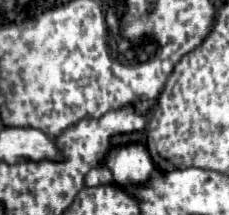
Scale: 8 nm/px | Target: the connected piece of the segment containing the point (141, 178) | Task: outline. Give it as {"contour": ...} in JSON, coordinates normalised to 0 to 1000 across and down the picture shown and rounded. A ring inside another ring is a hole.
{"contour":[[[568,670],[541,688],[498,688],[463,726],[463,772],[498,809],[498,847],[524,865],[594,865],[620,874],[672,791],[664,735],[638,679]]]}

